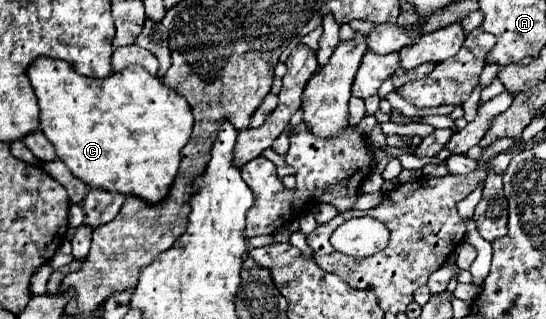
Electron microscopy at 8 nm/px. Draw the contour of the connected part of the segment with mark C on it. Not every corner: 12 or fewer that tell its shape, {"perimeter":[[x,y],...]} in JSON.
{"perimeter":[[40,57],[40,129],[90,187],[168,195],[194,125],[136,65]]}

